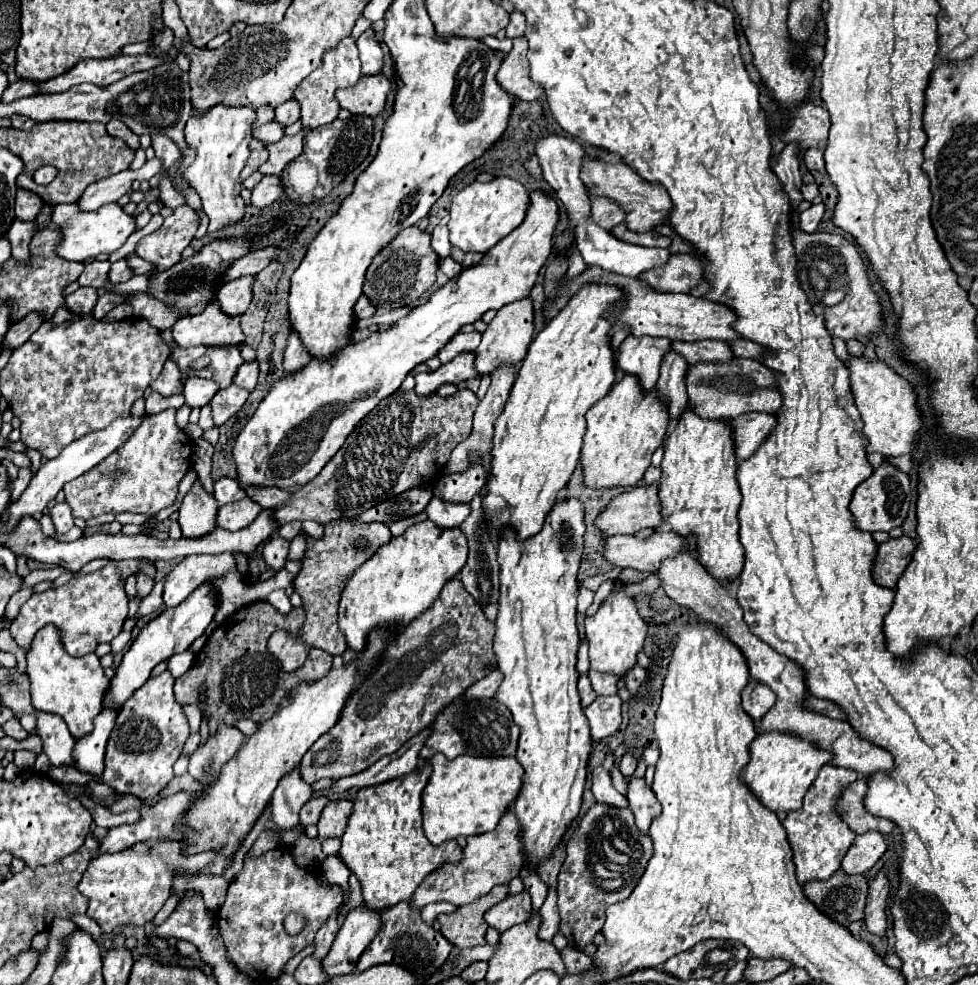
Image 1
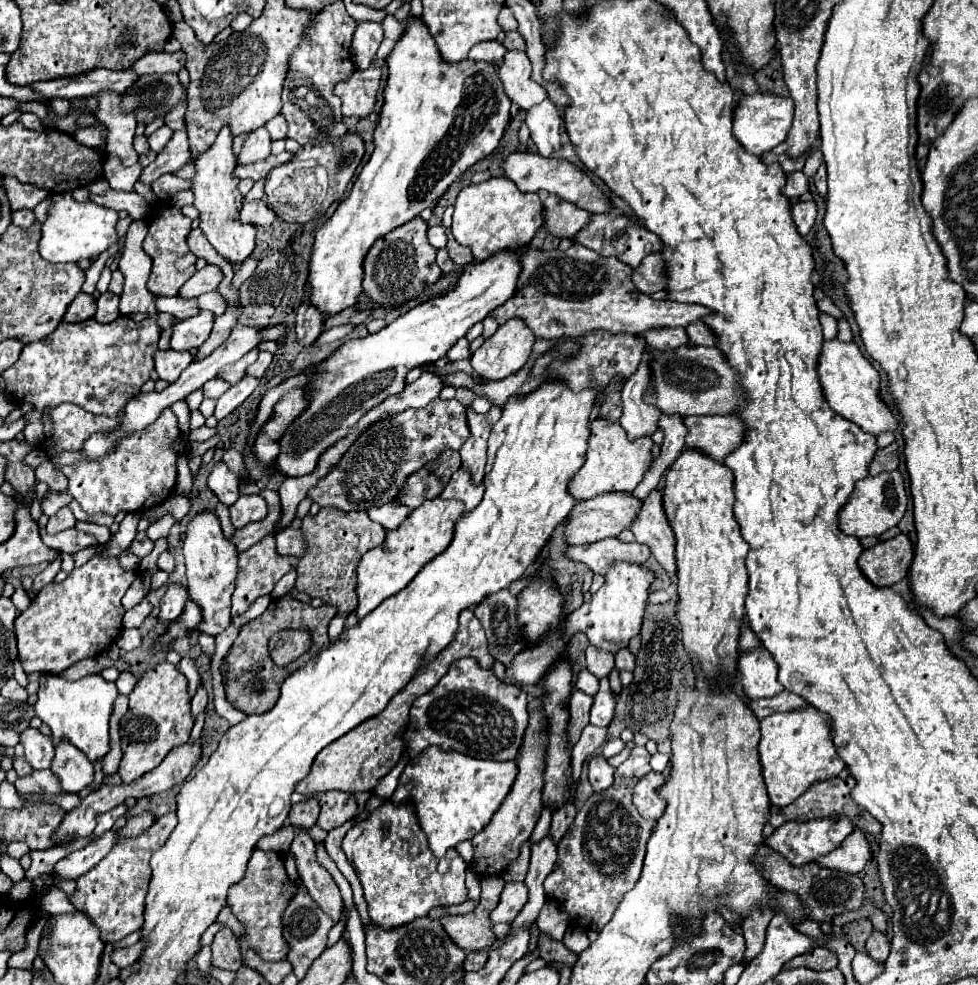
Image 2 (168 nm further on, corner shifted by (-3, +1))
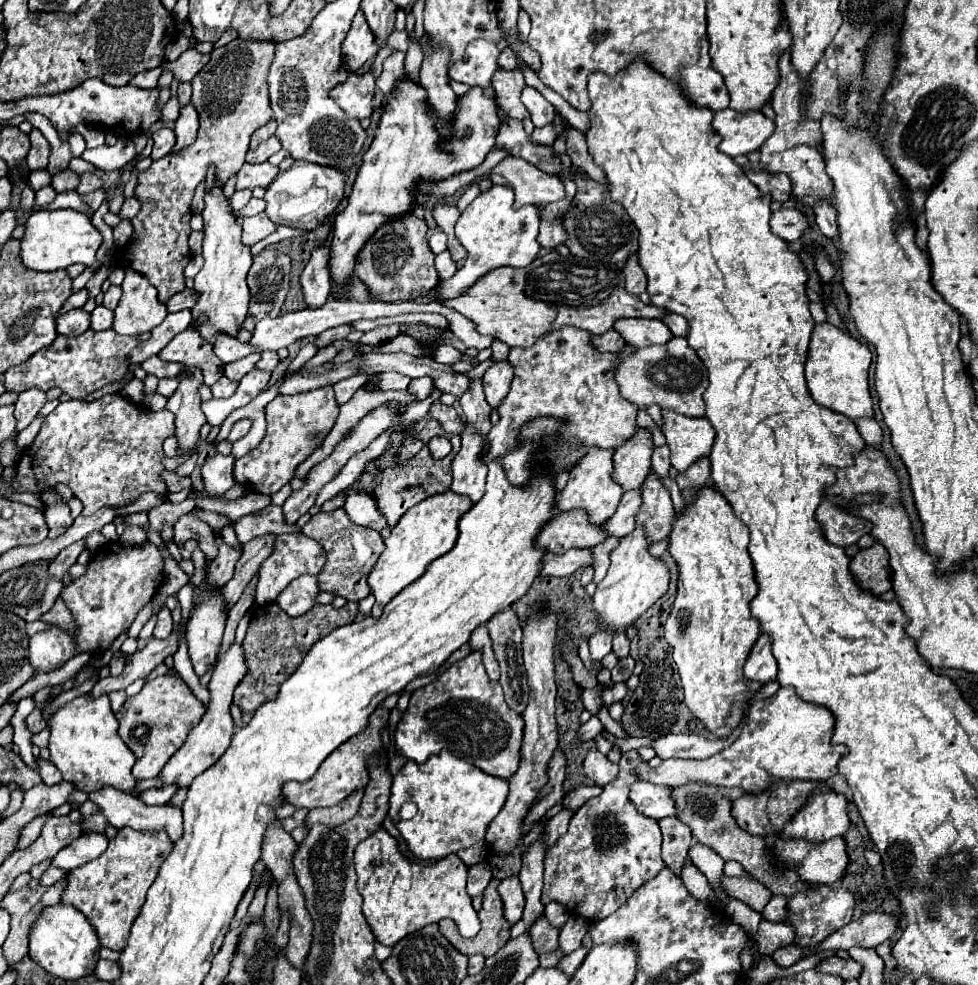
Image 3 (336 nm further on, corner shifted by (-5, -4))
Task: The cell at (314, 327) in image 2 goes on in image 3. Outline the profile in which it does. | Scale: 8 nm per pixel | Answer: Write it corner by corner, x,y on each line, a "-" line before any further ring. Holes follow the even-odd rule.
317,247
301,275
301,287
309,309
319,309
331,297
331,277
327,263
329,263
329,249

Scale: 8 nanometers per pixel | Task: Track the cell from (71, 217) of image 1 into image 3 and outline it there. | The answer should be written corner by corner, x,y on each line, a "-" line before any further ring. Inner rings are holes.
55,209
55,211
33,211
27,217
27,231
21,239
21,257
25,267
35,271
59,271
73,263
95,265
95,253
103,241
97,227
91,223
89,215
75,209

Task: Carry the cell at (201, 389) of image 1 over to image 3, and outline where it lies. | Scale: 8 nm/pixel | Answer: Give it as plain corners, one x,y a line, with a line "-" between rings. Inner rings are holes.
221,377
213,387
211,387
211,393
215,399
223,399
223,397
231,397
237,389
237,383
235,381
229,381
227,377

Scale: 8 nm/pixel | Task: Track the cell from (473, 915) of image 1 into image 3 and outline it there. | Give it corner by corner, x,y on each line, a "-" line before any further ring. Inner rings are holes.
491,879
491,883
485,889
483,909
479,911
481,931
475,937
471,937
471,939
461,937
455,921
451,921
451,919
441,919
439,921
439,931
463,955
481,953
485,957
491,957
509,941
509,925
503,919
503,905
501,905
499,893
497,893
499,883
501,883
499,879

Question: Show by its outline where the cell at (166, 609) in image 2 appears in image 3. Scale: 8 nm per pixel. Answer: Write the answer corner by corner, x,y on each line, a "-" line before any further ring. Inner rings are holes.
163,607
159,613
157,613
157,625
155,625
155,631
153,631
153,637
155,639
167,639
173,631
173,621
171,621
171,611
167,607

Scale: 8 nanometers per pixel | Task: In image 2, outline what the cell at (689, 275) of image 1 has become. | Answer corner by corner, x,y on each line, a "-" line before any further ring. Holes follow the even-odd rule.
649,254
637,268
633,268
633,284
643,294
655,294
665,288
665,264
661,254

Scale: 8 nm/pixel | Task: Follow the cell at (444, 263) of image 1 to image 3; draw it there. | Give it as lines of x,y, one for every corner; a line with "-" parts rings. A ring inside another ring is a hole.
443,251
441,255
437,255
437,259
435,259
435,269
437,269
437,273
439,273
441,279
449,279
451,275
455,275
457,265
455,265
453,259
449,257
449,251

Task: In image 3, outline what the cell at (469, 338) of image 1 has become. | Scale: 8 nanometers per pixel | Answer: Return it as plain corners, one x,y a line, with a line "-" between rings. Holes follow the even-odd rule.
441,345
435,353
435,359
439,359
441,363
447,363
447,365
453,365
455,361
461,359
461,351
455,349
453,345

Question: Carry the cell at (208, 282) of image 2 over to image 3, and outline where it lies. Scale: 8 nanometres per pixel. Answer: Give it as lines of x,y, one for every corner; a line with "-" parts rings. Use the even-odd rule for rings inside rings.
183,289
179,295
171,297
167,301
167,311
181,311
181,309
193,309
199,299
199,293
195,289

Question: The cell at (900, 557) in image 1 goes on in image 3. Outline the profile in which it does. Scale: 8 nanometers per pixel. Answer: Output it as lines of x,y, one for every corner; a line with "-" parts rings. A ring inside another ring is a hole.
877,543
869,549
861,549
851,561
851,573
865,591
881,595
891,589
891,565
887,549

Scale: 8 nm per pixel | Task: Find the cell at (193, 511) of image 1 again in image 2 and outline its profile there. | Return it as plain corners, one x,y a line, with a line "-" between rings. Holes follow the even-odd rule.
201,512
189,524
187,538
183,542
183,554
185,554
185,564
187,564
189,600
193,600
203,612
199,632
217,636
229,626
232,620
231,598
237,576
237,552
233,544
223,536
219,520
213,512
-
201,562
203,562
203,572
201,572

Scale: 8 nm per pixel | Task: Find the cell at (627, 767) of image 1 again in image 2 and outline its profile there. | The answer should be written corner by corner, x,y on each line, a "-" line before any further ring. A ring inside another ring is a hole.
633,746
631,756
617,768
613,786
591,794
585,806
577,812
565,838
557,842
557,870
545,878
545,894
561,904
571,922
587,930
599,932
611,920
623,894
639,880
647,840
653,834
657,820
643,818
633,806
631,794
639,778
649,770
649,752
645,746

